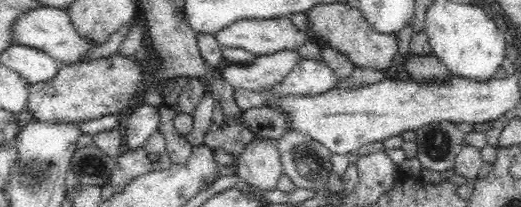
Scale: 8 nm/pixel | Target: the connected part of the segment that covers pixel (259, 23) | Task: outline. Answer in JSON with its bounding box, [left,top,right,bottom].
[214,16,312,56]

